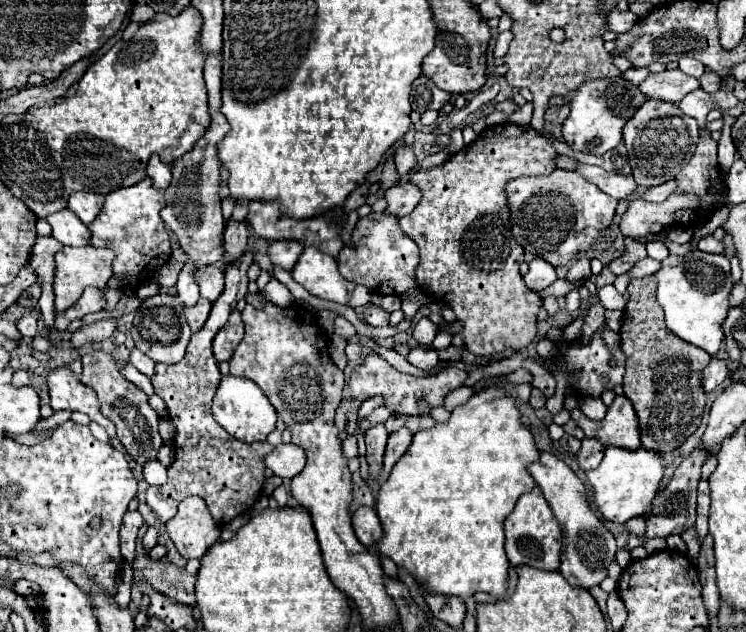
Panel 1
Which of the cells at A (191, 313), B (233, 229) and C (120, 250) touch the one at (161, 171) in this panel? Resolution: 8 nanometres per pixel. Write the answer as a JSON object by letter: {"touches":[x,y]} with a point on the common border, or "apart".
{"A":"apart","B":"apart","C":{"touches":[152,183]}}

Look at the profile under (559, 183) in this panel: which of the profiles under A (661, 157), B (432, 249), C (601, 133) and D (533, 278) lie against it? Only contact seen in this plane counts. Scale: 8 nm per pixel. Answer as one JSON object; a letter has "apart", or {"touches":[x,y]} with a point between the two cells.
{"A":"apart","B":{"touches":[508,205]},"C":"apart","D":{"touches":[545,261]}}

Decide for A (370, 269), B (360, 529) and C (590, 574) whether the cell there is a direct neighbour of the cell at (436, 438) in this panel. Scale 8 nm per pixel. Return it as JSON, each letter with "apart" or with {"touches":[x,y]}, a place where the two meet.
{"A":"apart","B":{"touches":[380,526]},"C":{"touches":[528,471]}}

